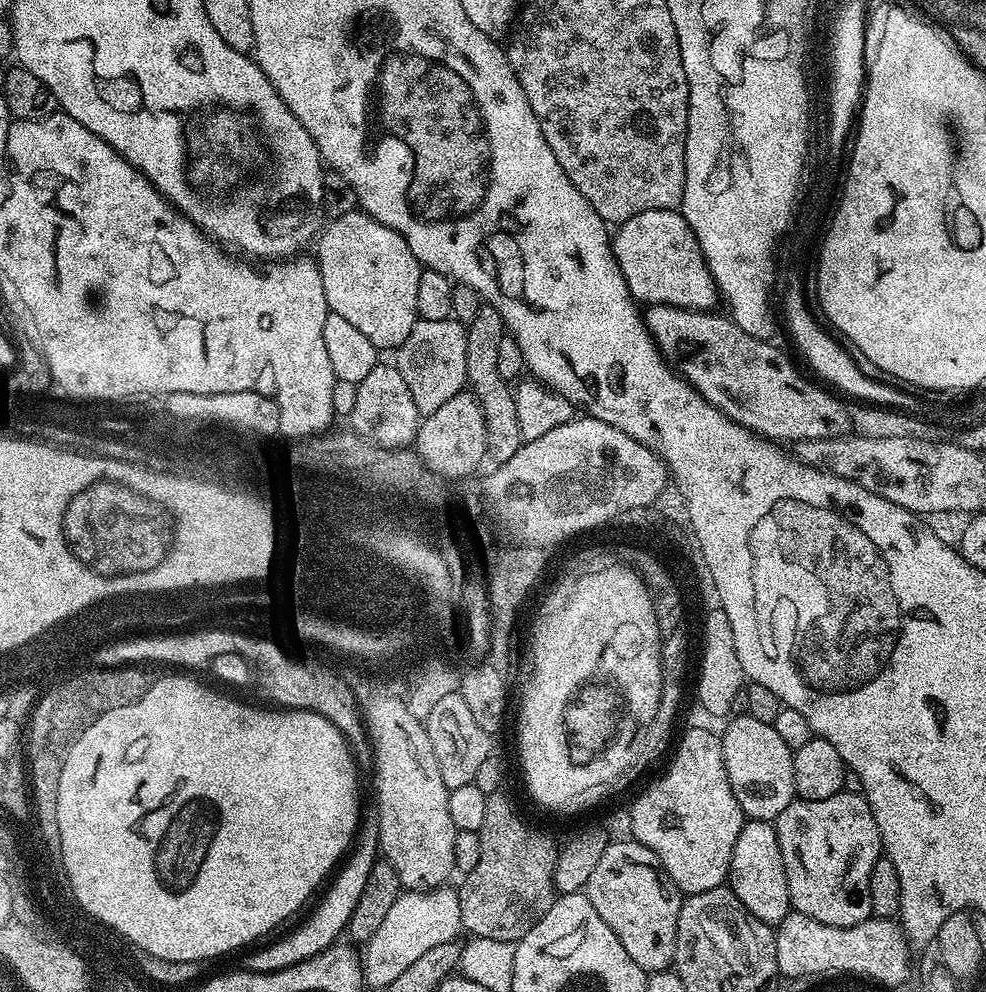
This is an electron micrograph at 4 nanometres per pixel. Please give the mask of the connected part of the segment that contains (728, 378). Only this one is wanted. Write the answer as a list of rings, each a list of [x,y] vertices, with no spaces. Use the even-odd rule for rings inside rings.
[[[669,304],[651,305],[643,313],[644,325],[656,344],[661,357],[691,386],[702,394],[722,414],[726,414],[736,424],[759,434],[773,442],[799,442],[810,438],[830,438],[842,436],[849,431],[850,412],[834,397],[831,391],[823,392],[819,383],[811,384],[768,340],[746,334],[727,315],[716,316],[715,311],[695,312],[689,308],[675,308]]]

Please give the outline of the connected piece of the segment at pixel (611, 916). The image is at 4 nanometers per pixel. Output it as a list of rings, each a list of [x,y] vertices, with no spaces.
[[[631,838],[613,839],[606,846],[606,854],[602,854],[597,868],[590,874],[586,895],[590,906],[598,910],[602,922],[614,930],[626,954],[638,962],[643,972],[651,974],[673,967],[682,893],[665,874],[654,850]]]

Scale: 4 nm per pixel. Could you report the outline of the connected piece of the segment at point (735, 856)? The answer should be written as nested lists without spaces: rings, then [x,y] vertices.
[[[748,820],[742,826],[738,842],[734,842],[728,880],[732,893],[743,902],[746,910],[750,910],[750,914],[754,914],[754,918],[776,926],[788,916],[790,905],[786,870],[782,862],[782,850],[778,846],[776,829],[769,821]]]

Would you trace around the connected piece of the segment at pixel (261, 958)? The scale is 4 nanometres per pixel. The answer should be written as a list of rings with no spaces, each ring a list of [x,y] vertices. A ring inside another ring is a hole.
[[[374,808],[367,809],[362,815],[358,824],[359,830],[356,835],[357,846],[347,855],[339,870],[329,883],[330,888],[323,896],[320,904],[314,912],[292,933],[280,942],[274,942],[262,950],[250,955],[245,969],[249,972],[277,972],[280,969],[289,968],[306,958],[313,957],[329,945],[335,943],[348,927],[350,915],[353,908],[358,904],[362,896],[363,887],[369,880],[372,868],[378,861],[380,854],[380,820]]]

